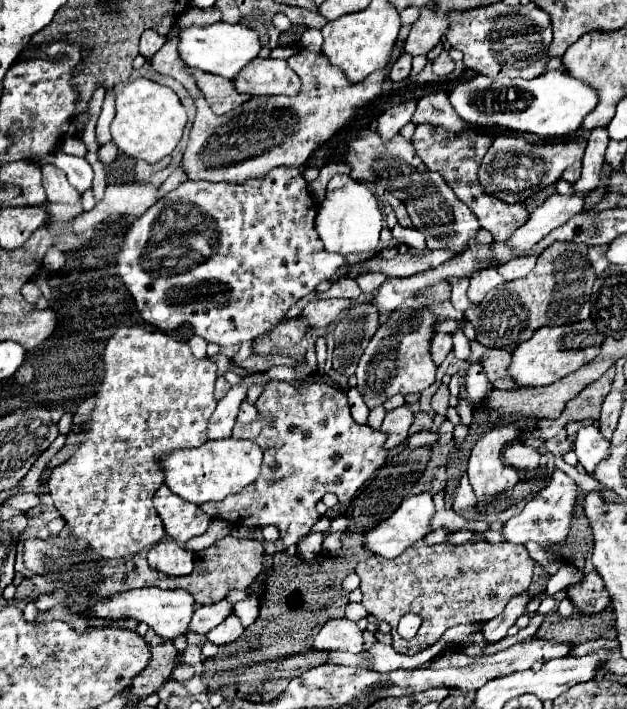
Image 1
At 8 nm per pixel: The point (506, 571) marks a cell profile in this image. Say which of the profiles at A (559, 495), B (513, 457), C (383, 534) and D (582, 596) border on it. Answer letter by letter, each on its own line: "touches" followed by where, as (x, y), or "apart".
A: touches (514, 543)
B: apart
C: touches (398, 556)
D: apart

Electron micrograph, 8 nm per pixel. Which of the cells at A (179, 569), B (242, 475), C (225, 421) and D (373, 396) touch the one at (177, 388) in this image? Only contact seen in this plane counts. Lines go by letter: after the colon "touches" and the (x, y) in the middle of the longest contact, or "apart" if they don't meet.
A: touches (158, 541)
B: touches (172, 450)
C: touches (208, 420)
D: apart

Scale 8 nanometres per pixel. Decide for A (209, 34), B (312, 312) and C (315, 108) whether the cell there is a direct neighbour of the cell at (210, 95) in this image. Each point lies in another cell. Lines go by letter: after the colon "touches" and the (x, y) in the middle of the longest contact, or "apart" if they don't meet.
A: touches (210, 73)
B: apart
C: touches (207, 101)

